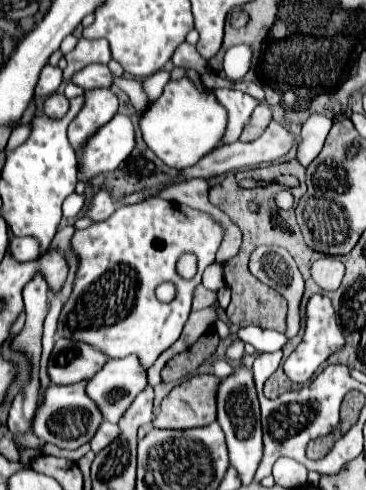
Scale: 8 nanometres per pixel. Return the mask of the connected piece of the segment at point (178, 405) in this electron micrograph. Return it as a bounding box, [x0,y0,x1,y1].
[153,376,217,428]

